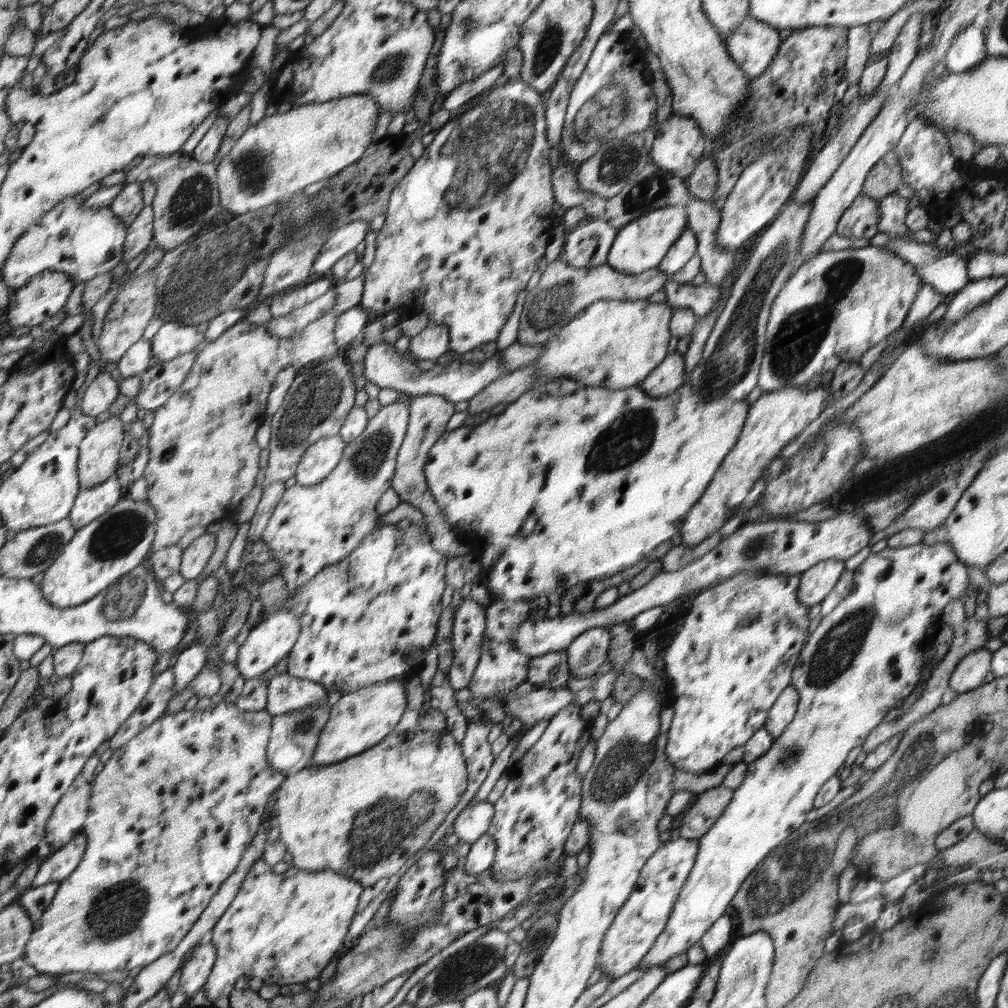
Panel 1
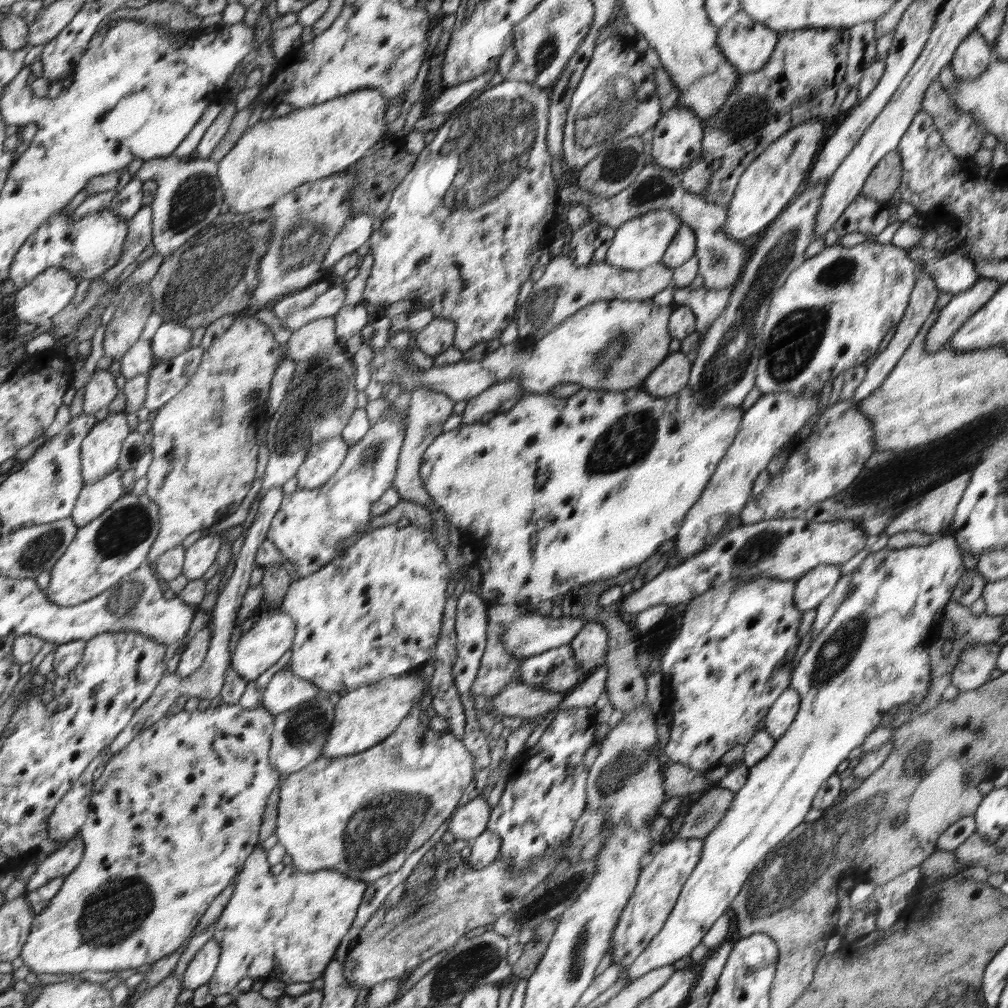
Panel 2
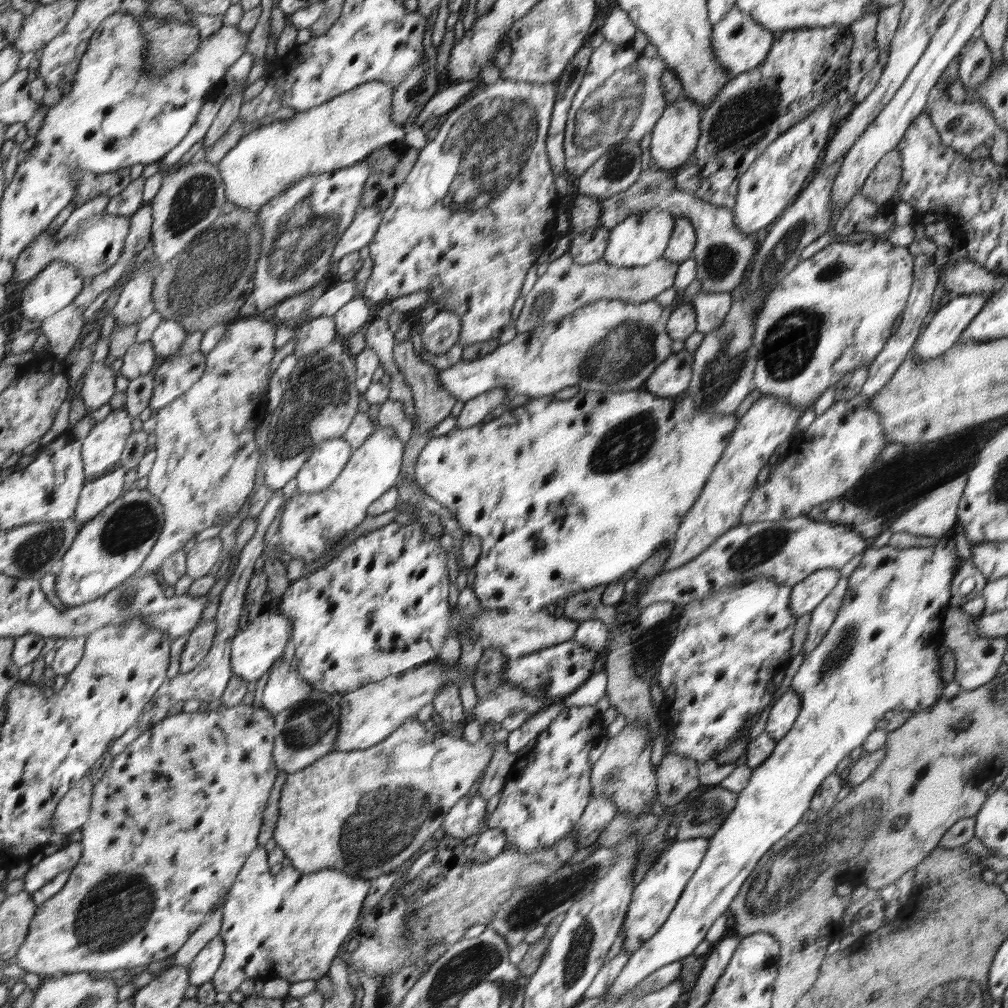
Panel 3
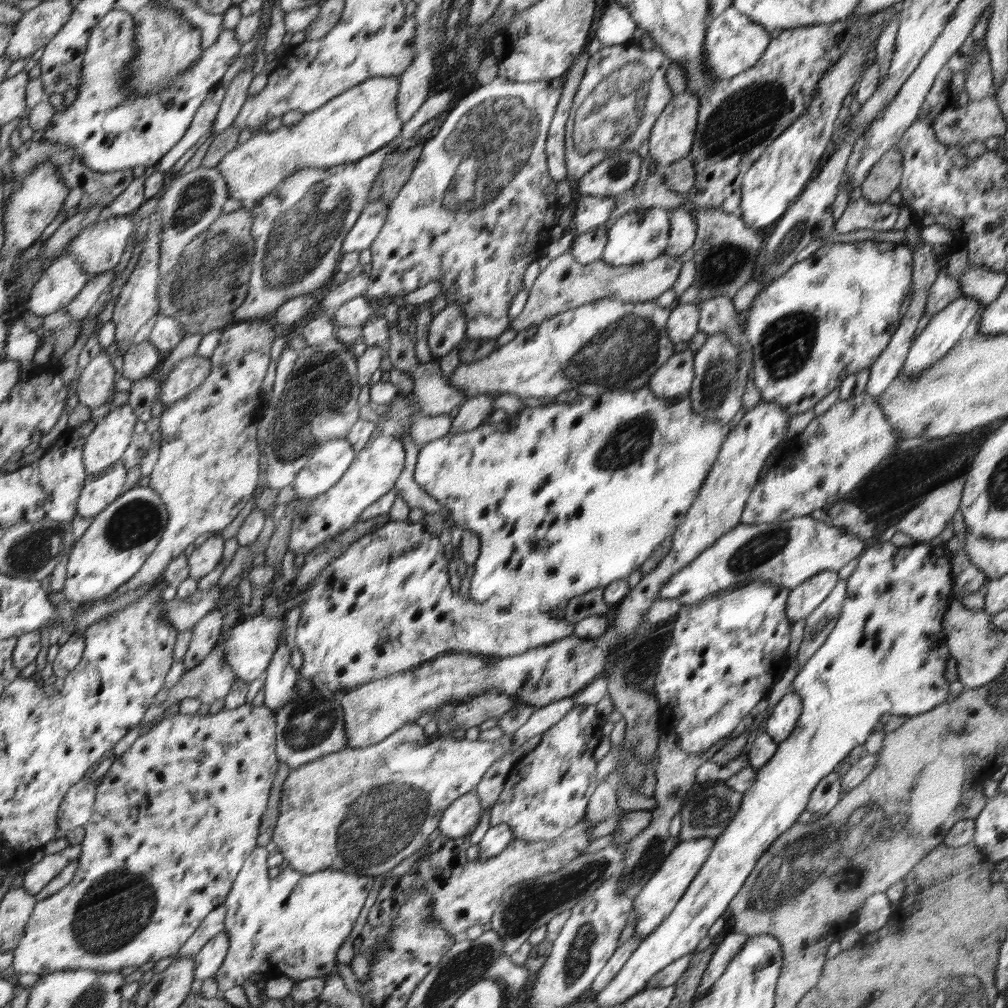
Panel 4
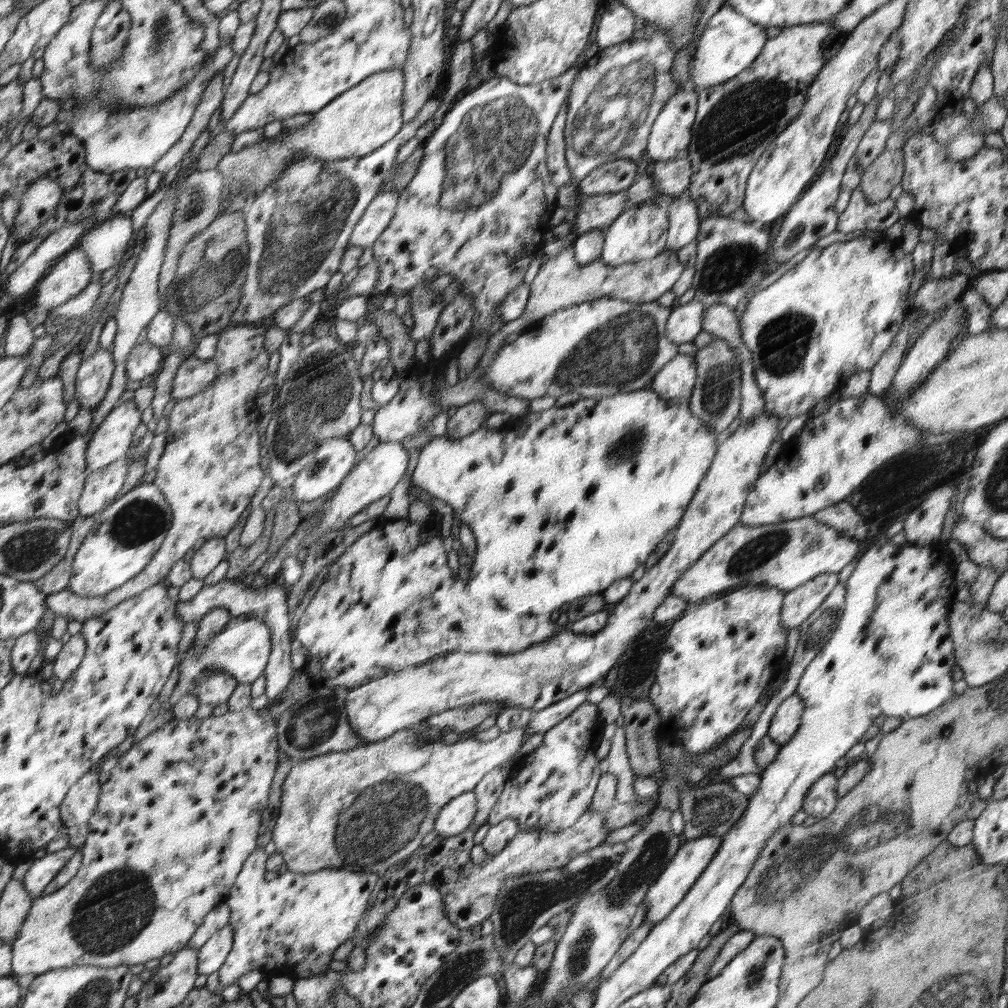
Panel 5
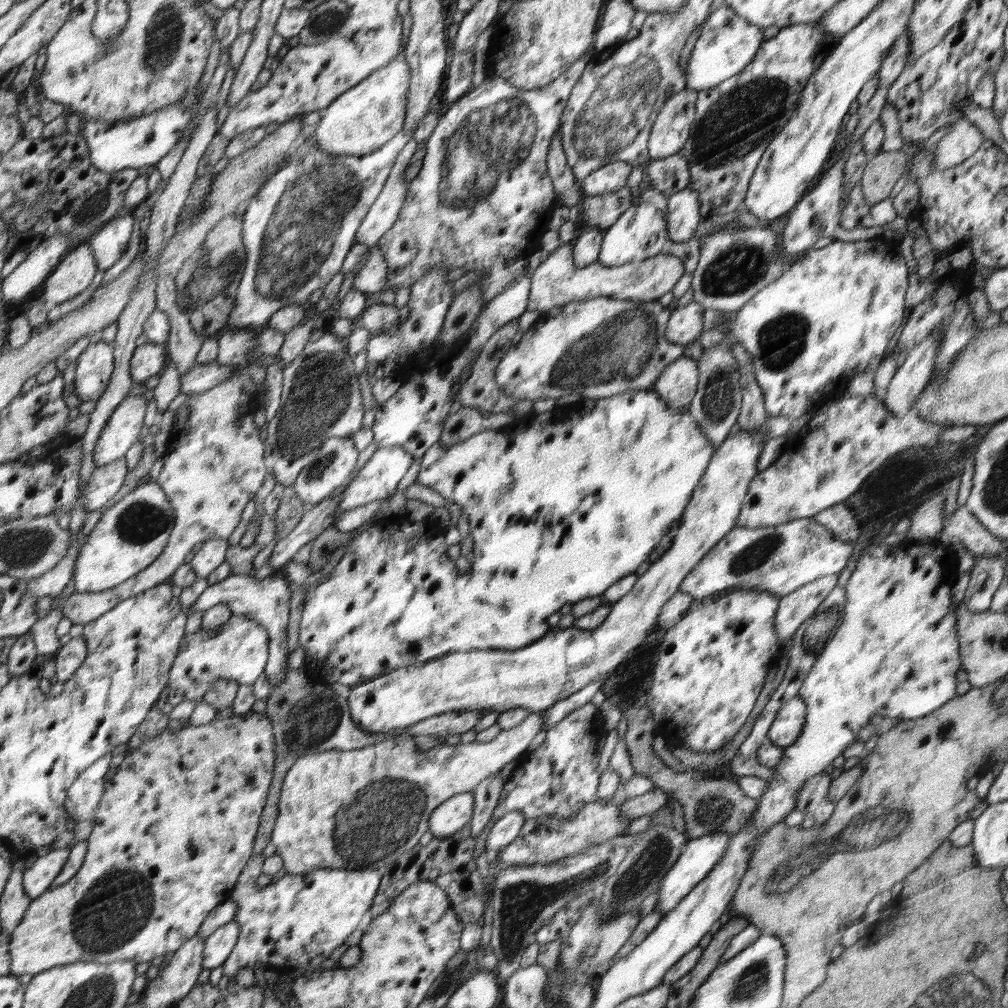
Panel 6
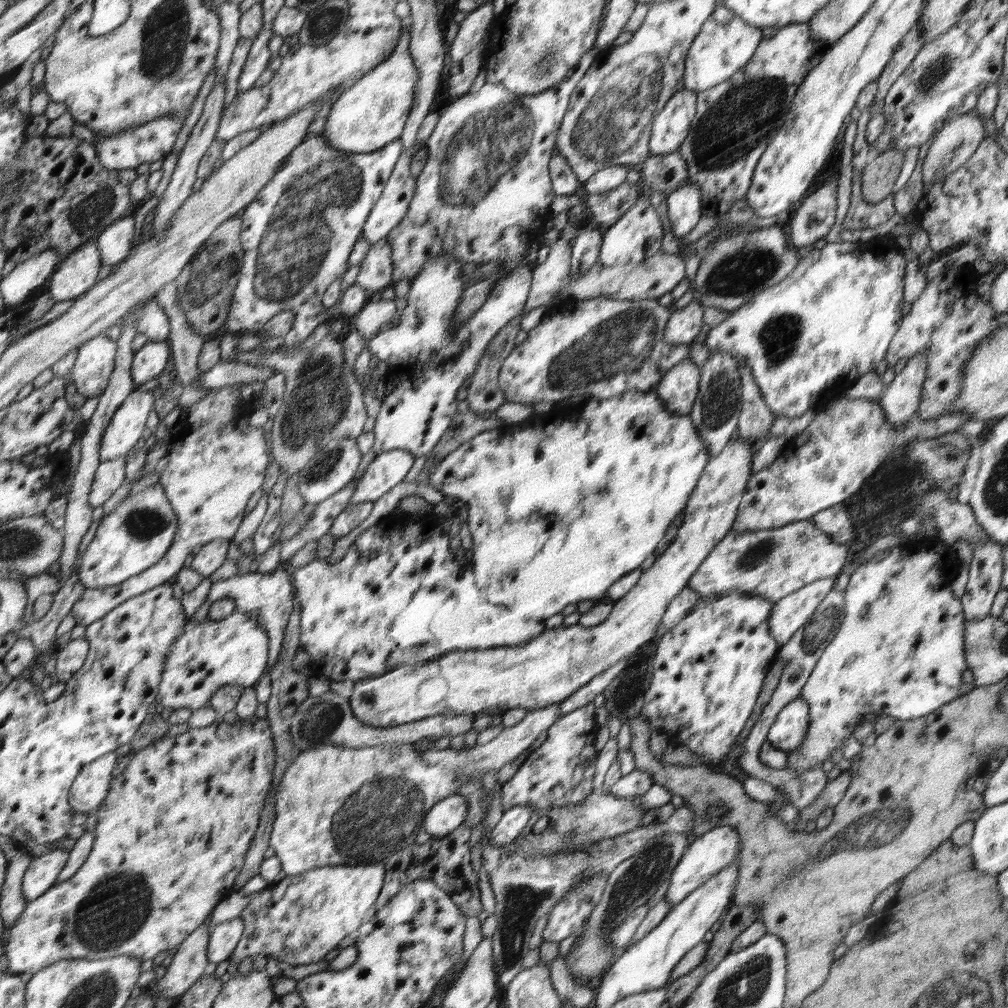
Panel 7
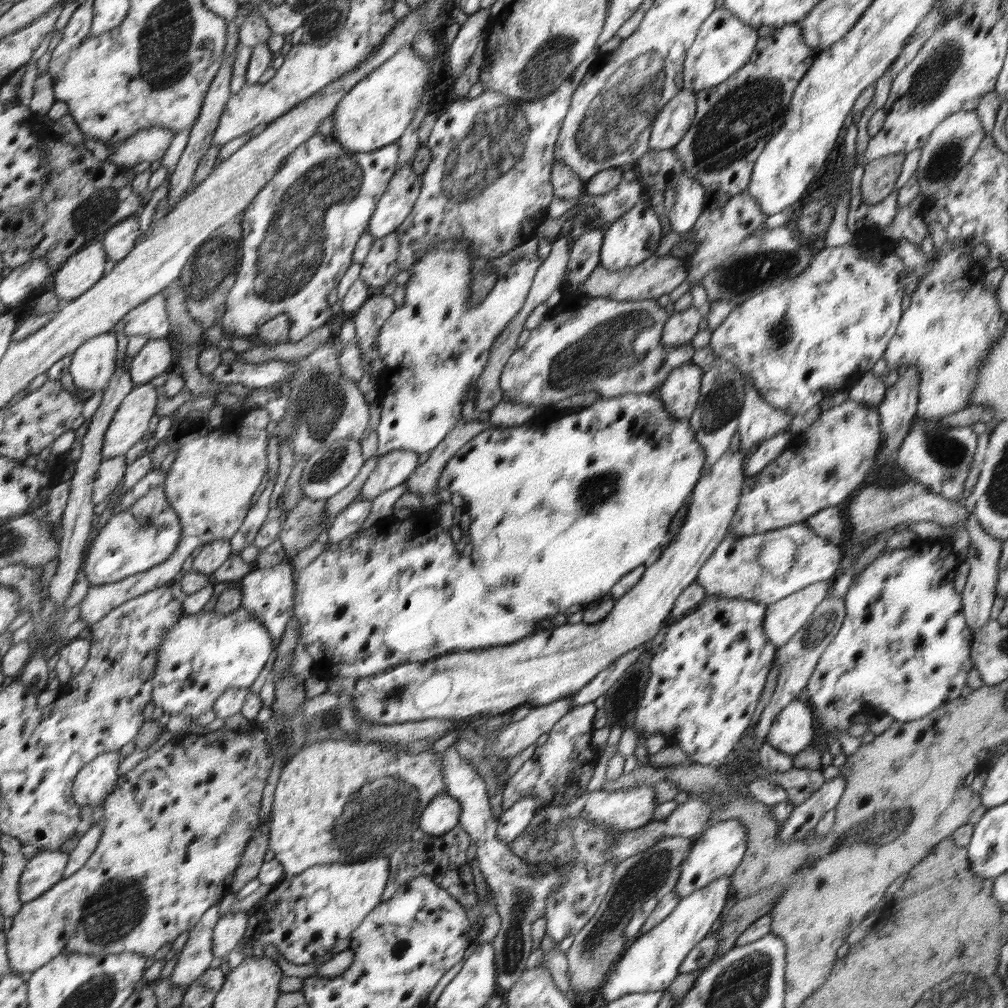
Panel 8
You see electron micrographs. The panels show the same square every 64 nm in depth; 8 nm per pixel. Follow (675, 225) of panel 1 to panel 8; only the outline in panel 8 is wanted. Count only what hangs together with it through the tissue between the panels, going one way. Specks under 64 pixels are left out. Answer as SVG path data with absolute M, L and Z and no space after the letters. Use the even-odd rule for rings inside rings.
M639 202L617 222L604 227L603 246L600 252L600 266L614 270L614 268L636 267L644 260L650 259L657 252L658 242L662 238L662 226L658 222L656 212L652 210L650 202Z

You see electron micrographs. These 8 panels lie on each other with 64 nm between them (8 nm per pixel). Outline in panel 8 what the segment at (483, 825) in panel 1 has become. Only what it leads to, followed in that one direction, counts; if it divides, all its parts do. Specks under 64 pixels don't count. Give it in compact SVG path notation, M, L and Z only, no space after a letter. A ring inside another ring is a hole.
M445 793L436 796L418 815L418 828L428 834L442 835L459 824L462 810L458 802Z

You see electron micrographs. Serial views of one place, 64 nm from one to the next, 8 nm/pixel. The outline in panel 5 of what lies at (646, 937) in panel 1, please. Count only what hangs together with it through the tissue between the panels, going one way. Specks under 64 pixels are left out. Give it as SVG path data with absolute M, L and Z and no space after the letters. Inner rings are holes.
M718 835L703 836L683 843L683 846L679 849L675 858L671 860L668 867L663 871L663 874L657 878L656 882L648 888L646 896L642 898L642 903L645 903L647 906L644 923L652 923L652 926L654 926L671 914L674 907L678 906L680 900L682 900L688 890L692 888L692 884L694 884L694 882L700 878L700 874L706 870L706 866L708 866L710 860L714 858L714 854L720 850L720 846L722 846L722 836Z

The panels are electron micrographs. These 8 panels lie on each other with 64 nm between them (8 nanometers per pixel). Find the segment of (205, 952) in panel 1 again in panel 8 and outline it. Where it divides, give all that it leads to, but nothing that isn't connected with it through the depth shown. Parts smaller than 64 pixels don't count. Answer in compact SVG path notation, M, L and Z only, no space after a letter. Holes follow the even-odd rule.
M248 910L226 915L215 928L215 955L228 958L234 948L238 948L248 927Z

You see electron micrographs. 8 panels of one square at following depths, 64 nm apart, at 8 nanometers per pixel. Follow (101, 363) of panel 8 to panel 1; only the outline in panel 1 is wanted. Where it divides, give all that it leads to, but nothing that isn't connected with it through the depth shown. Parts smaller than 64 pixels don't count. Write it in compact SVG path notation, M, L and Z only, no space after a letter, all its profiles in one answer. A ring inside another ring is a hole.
M107 371L100 372L97 378L92 382L92 384L87 389L83 402L83 411L90 416L96 417L100 416L102 412L106 410L111 410L112 405L120 398L121 393L121 383L117 380L117 373L109 373Z

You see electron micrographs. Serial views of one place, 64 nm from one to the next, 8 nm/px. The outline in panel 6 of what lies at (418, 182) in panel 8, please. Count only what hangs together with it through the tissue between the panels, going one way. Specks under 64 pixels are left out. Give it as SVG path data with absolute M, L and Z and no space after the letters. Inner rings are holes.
M412 137L400 152L391 168L391 175L386 186L358 231L358 244L366 244L369 248L375 247L386 231L395 226L411 184L405 178L406 166L419 147L420 144Z

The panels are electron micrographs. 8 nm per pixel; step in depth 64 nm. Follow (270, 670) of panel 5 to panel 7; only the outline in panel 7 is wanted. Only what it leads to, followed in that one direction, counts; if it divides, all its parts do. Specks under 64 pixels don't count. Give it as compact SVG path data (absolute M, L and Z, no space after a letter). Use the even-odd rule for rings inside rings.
M278 568L270 573L259 573L256 569L250 573L244 573L240 576L234 576L230 580L217 582L208 596L208 602L211 606L224 599L224 597L232 597L238 603L238 611L243 616L247 616L259 621L267 632L271 635L271 666L277 662L282 649L285 630L289 621L289 616L294 608L295 588L292 586L292 574L286 568Z

